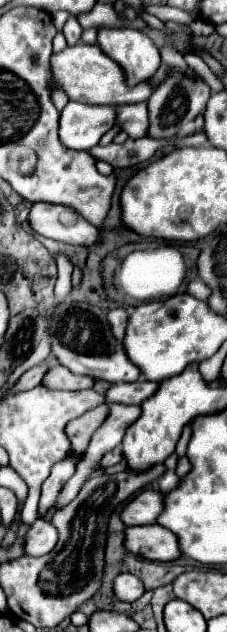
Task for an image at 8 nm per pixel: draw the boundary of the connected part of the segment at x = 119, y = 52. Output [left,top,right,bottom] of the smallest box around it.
[98,28,162,86]

